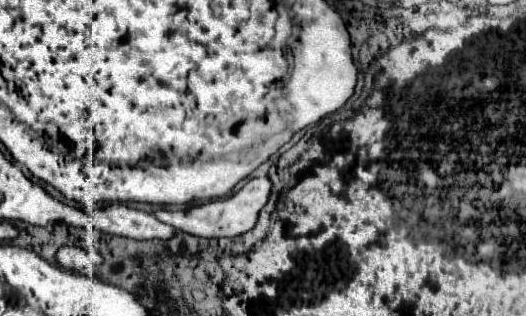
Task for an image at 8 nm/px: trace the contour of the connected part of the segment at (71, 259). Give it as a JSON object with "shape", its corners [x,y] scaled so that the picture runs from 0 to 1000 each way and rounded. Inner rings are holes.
{"shape":[[[118,778],[106,797],[106,823],[118,848],[137,854],[137,861],[156,861],[160,848],[171,848],[194,829],[190,804],[171,797],[167,785],[152,785],[152,778]]]}

